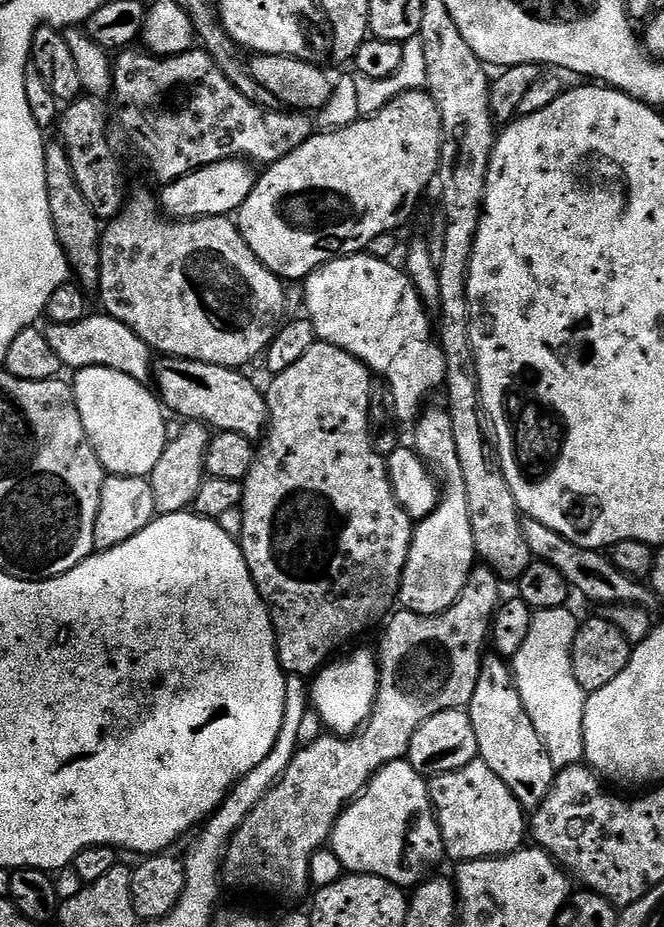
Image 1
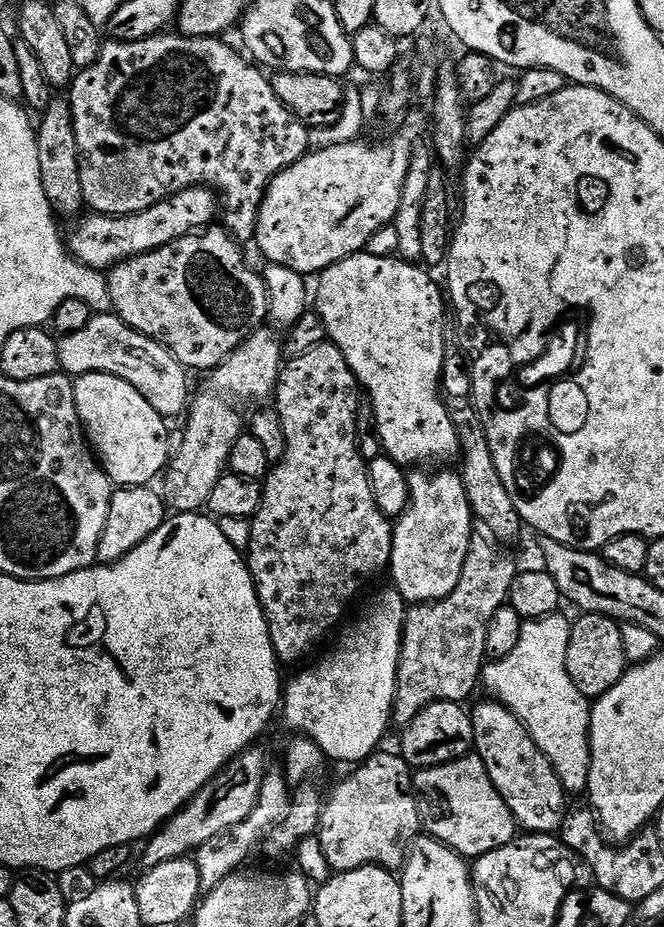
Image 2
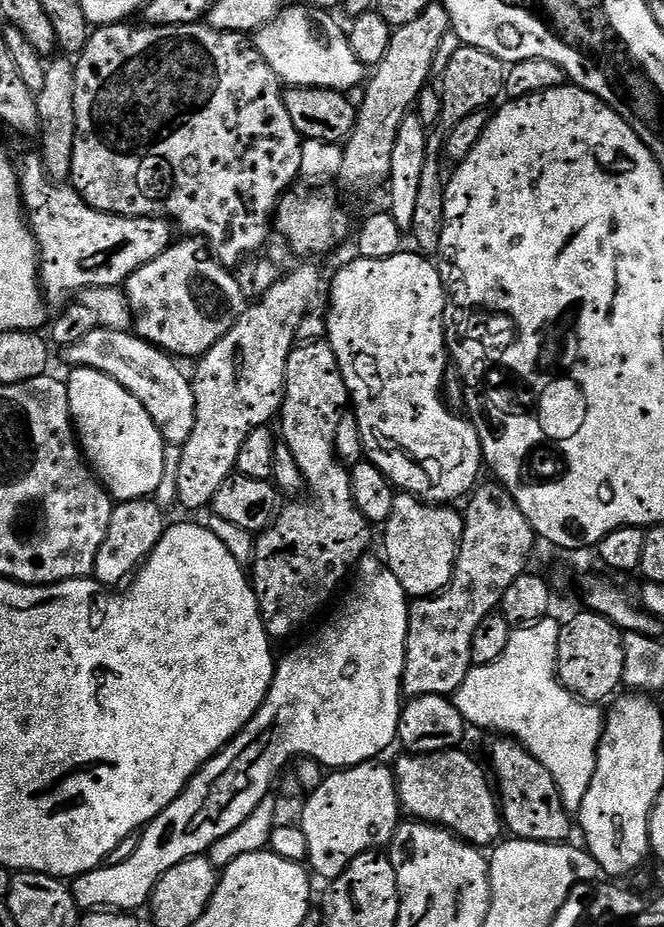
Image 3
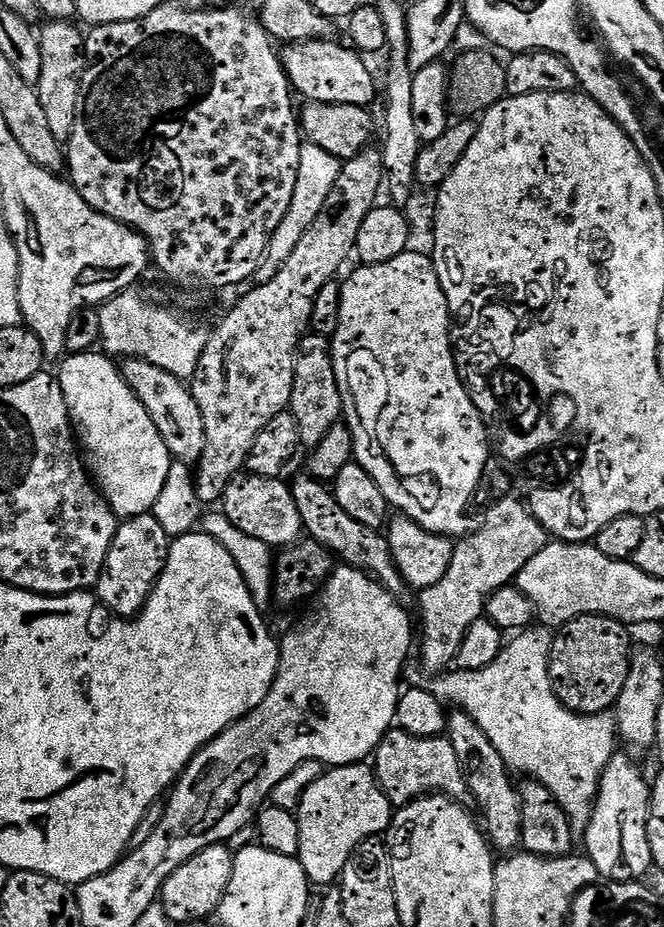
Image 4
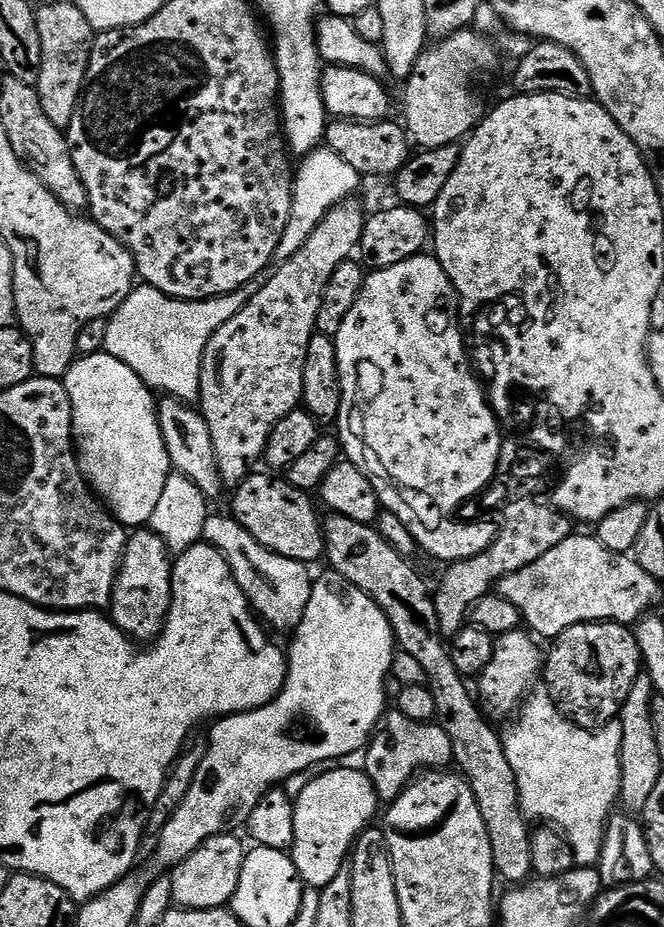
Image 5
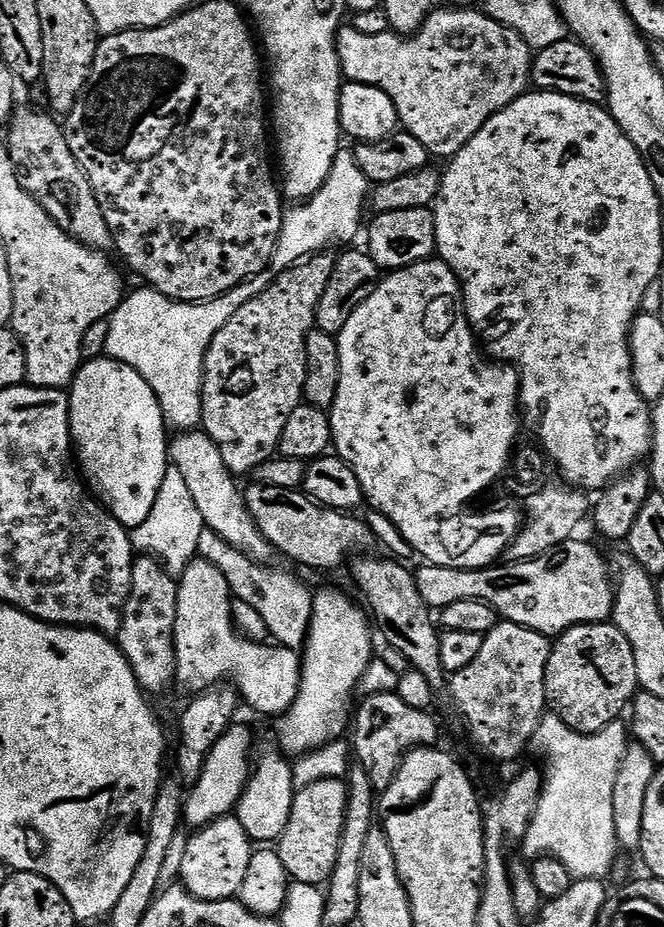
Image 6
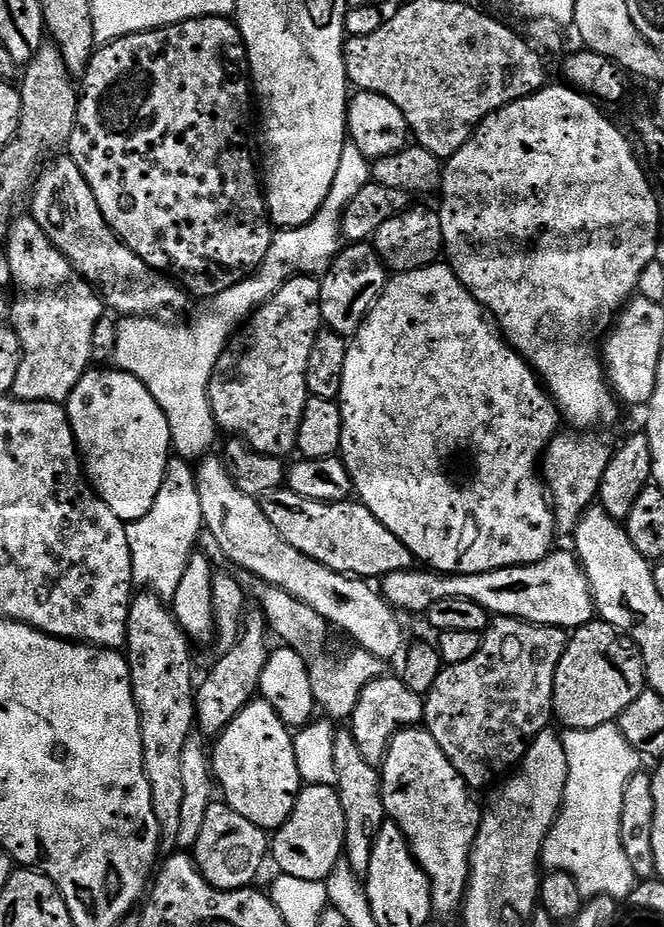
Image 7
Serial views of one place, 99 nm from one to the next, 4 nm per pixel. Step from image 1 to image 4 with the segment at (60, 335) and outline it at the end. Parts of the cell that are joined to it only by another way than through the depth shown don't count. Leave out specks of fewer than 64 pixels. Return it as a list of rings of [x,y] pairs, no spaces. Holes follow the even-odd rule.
[[[125,359],[122,371],[130,390],[134,390],[142,406],[146,406],[146,414],[154,418],[154,426],[158,426],[158,434],[162,434],[162,442],[166,442],[173,461],[195,465],[206,446],[206,426],[202,422],[202,410],[198,410],[198,402],[192,397],[191,387],[174,374],[145,360]]]

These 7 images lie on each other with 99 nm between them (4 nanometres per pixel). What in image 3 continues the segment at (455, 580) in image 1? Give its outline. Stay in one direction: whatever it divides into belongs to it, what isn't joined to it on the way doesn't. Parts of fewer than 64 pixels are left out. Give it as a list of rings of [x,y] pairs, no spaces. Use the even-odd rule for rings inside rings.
[[[397,494],[394,498],[394,510],[390,510],[390,518],[382,528],[383,555],[388,568],[394,570],[394,578],[402,582],[402,590],[406,590],[409,597],[437,595],[452,580],[464,533],[463,515],[454,509],[452,506],[425,504],[416,496],[407,494]]]

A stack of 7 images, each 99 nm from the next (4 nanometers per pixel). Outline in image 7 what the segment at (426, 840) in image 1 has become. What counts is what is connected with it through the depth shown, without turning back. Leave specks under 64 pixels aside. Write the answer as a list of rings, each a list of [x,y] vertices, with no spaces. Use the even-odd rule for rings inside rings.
[[[307,785],[301,787],[294,810],[270,840],[270,860],[286,876],[325,881],[344,856],[346,814],[335,787]]]

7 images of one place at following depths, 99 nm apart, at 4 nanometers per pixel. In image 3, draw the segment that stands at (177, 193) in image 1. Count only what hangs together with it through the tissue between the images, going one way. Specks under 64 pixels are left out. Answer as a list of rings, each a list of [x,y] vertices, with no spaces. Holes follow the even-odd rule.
[[[32,154],[21,164],[19,161],[18,179],[28,226],[32,229],[40,254],[42,292],[49,301],[64,302],[69,299],[68,292],[79,294],[88,288],[119,288],[130,278],[130,274],[134,274],[134,270],[146,266],[146,262],[154,262],[158,254],[165,252],[174,243],[174,228],[167,219],[154,216],[112,216],[109,212],[94,210],[76,193],[75,188],[61,186],[51,180],[39,155]]]

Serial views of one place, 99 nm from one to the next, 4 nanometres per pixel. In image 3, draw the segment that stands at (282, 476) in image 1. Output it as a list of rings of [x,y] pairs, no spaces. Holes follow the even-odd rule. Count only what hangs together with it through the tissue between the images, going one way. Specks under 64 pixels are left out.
[[[327,339],[297,343],[286,366],[284,407],[279,431],[283,443],[288,444],[294,454],[294,462],[298,462],[307,495],[312,495],[312,504],[300,498],[288,502],[285,508],[283,505],[277,511],[275,520],[255,537],[254,555],[250,561],[250,579],[260,607],[260,617],[264,620],[269,637],[276,642],[294,635],[303,624],[310,623],[319,614],[320,607],[335,594],[336,587],[344,579],[349,579],[360,559],[369,555],[371,549],[368,547],[372,544],[373,529],[354,502],[352,473],[336,455],[336,437],[341,435],[340,423],[344,420],[344,411],[349,411],[349,408],[348,387],[331,344]]]

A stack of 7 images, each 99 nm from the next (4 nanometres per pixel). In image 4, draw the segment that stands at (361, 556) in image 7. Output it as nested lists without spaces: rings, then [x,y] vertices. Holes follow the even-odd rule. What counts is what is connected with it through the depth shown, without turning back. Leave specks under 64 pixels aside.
[[[247,470],[241,471],[226,486],[222,511],[234,526],[238,526],[238,530],[242,530],[242,534],[250,534],[250,538],[266,542],[273,550],[287,549],[297,543],[304,532],[302,518],[298,518],[298,506],[294,506],[292,489],[280,478],[262,478]]]

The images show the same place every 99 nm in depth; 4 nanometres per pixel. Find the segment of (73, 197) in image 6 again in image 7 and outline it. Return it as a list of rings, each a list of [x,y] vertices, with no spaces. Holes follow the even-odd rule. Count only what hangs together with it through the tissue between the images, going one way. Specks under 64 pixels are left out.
[[[71,158],[63,159],[54,161],[52,165],[49,163],[37,175],[30,193],[30,215],[38,222],[38,226],[42,226],[53,246],[71,262],[80,277],[100,293],[105,305],[113,313],[120,312],[121,317],[156,318],[168,311],[186,311],[188,300],[190,301],[189,293],[164,273],[155,272],[150,266],[146,266],[146,262],[142,262],[142,258],[138,258],[134,250],[130,250],[116,237],[114,230],[110,230],[94,198],[94,190],[90,190],[82,170],[78,170]]]

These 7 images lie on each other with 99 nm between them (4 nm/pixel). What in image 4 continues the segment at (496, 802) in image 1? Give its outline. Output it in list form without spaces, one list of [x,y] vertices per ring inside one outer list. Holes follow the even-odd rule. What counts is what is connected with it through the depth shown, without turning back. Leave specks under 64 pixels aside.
[[[393,726],[388,729],[380,745],[376,747],[375,760],[376,780],[386,794],[386,798],[391,802],[393,809],[405,808],[412,800],[433,794],[446,796],[457,802],[469,799],[468,787],[462,770],[458,766],[454,746],[450,746],[450,742],[444,736],[418,738]]]

